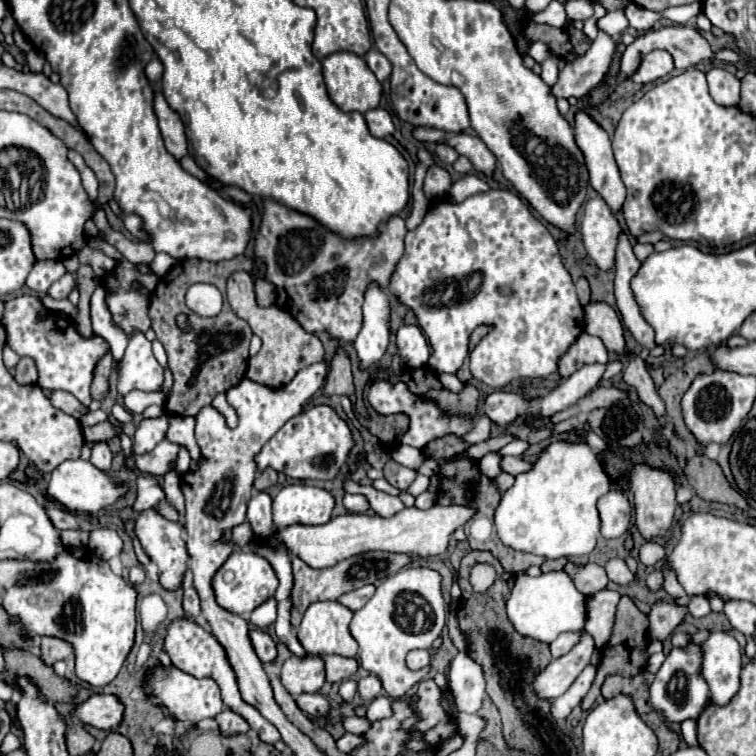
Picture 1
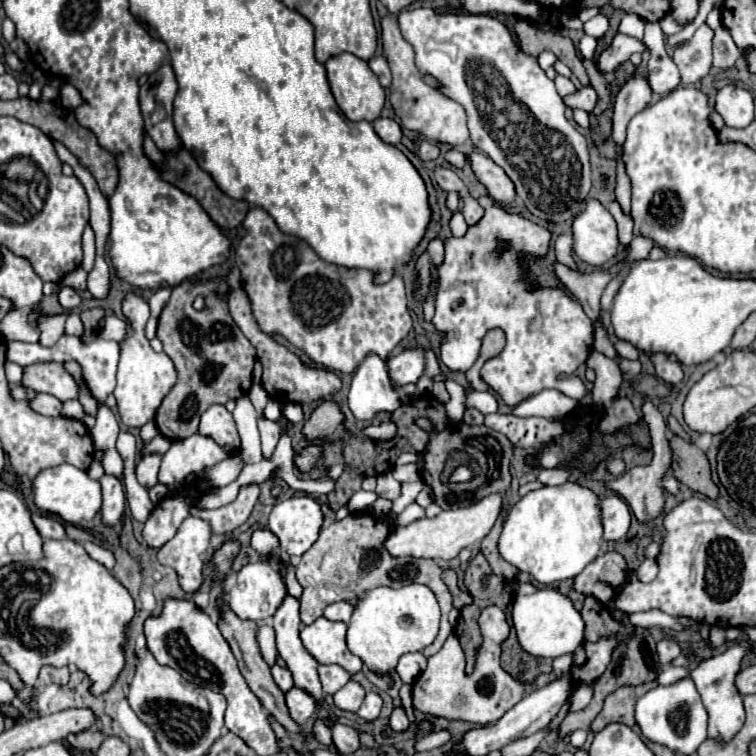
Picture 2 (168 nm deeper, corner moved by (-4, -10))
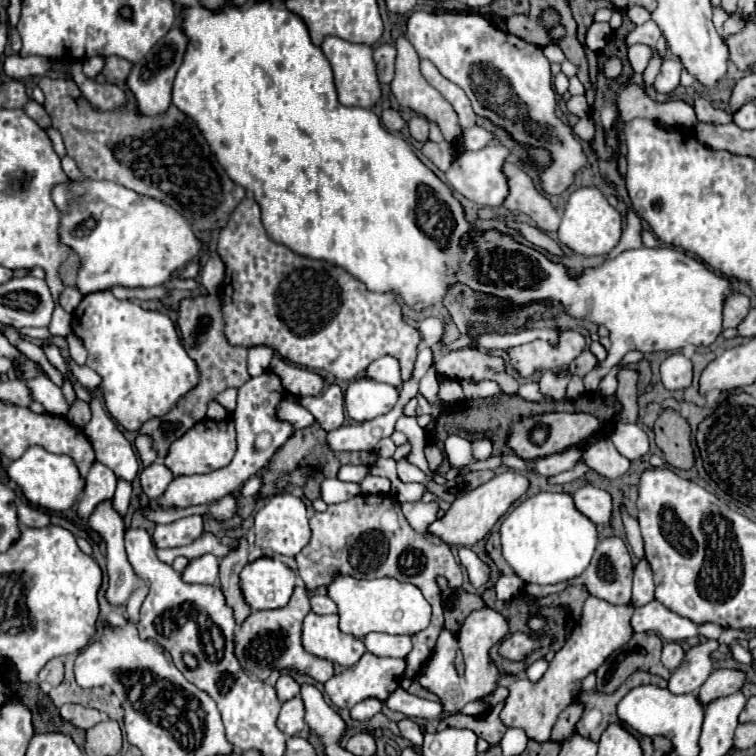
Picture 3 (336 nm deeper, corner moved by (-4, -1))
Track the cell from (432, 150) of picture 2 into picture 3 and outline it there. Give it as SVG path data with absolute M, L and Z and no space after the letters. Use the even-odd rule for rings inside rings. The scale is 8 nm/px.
M415 115L415 117L411 117L409 119L409 133L411 133L411 137L413 139L417 139L417 141L427 141L427 137L429 137L429 121L425 119L425 117L421 117L421 115Z

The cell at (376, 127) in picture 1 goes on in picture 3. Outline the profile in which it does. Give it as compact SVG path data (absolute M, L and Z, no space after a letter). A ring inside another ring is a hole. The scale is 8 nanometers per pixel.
M385 109L383 115L381 115L381 121L383 121L383 125L385 125L391 133L397 133L397 131L401 131L401 129L405 127L403 117L401 117L399 111L395 111L395 109Z

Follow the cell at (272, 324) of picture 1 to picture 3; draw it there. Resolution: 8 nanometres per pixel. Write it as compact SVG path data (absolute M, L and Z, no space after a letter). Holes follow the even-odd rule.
M273 357L271 359L271 367L273 373L277 373L283 381L283 387L287 393L295 395L295 397L307 397L307 395L319 395L323 389L323 379L307 369L299 369L295 365L289 365L287 361L283 361L281 357Z

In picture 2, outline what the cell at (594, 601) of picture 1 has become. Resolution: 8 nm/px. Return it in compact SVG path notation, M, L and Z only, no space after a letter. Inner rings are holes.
M649 610L649 612L637 612L637 614L627 614L627 620L631 624L643 626L643 628L671 628L671 630L683 630L683 624L679 624L677 618L659 612L659 610Z

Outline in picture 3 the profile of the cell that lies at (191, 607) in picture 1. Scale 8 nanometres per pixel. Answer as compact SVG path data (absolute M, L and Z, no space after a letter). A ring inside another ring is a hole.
M215 555L193 559L181 573L181 578L186 583L219 583L219 559Z

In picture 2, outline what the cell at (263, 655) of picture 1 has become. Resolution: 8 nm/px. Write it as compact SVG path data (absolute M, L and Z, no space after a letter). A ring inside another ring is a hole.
M273 666L271 668L271 674L273 674L273 680L277 682L277 686L283 690L283 692L287 692L291 686L293 686L293 678L291 678L291 674L289 674L289 670L285 668L285 666Z

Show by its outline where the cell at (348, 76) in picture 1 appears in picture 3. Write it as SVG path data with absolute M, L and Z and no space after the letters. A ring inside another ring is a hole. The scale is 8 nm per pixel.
M325 37L321 43L321 51L325 53L325 57L333 69L339 101L343 105L351 105L351 107L373 107L375 101L381 97L381 87L379 87L375 63L373 63L373 49L367 45L349 43L339 37Z

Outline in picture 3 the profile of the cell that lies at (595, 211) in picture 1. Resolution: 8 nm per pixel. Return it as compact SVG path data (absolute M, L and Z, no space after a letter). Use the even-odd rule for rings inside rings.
M581 187L575 193L571 193L557 233L559 233L559 241L575 253L605 255L619 243L621 215L615 207L609 205L609 201L603 197L603 193L597 187Z

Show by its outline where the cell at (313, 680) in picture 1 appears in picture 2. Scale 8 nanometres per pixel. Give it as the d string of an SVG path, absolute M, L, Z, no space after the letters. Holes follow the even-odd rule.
M293 686L287 694L285 694L285 700L287 700L287 708L289 708L289 714L291 718L297 722L297 724L303 724L307 718L311 718L317 710L317 700L305 692L303 688L297 688Z

